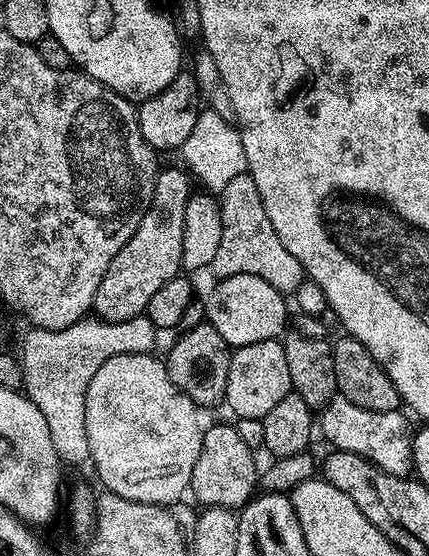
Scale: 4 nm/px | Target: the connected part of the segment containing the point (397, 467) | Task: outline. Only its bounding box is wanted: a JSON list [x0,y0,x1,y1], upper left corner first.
[318,393,413,476]

